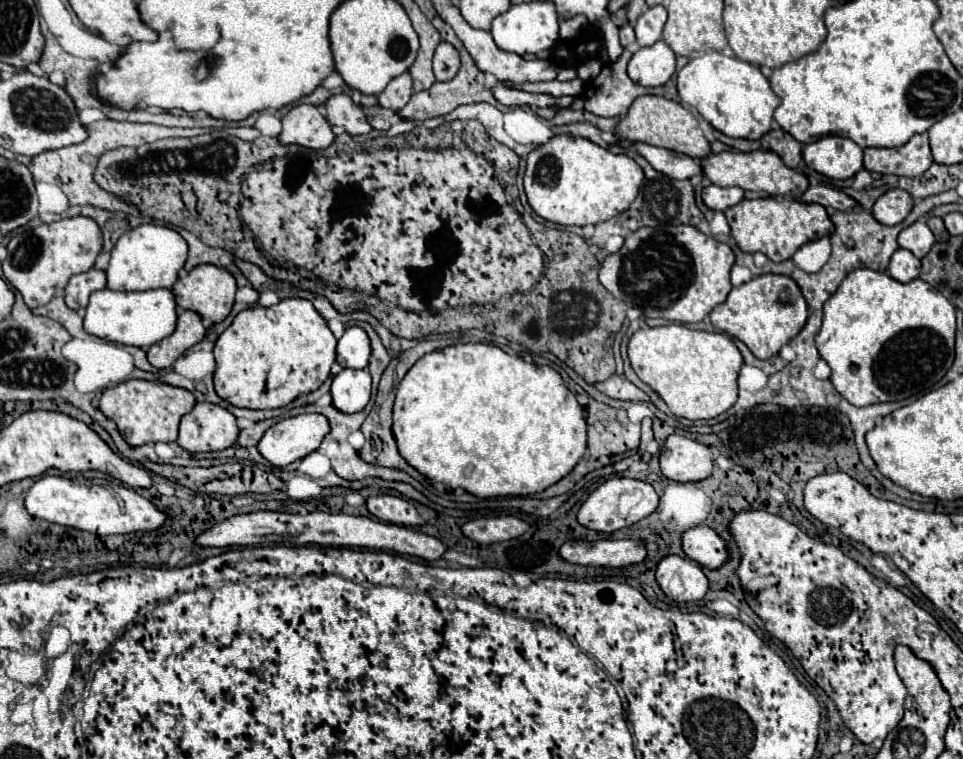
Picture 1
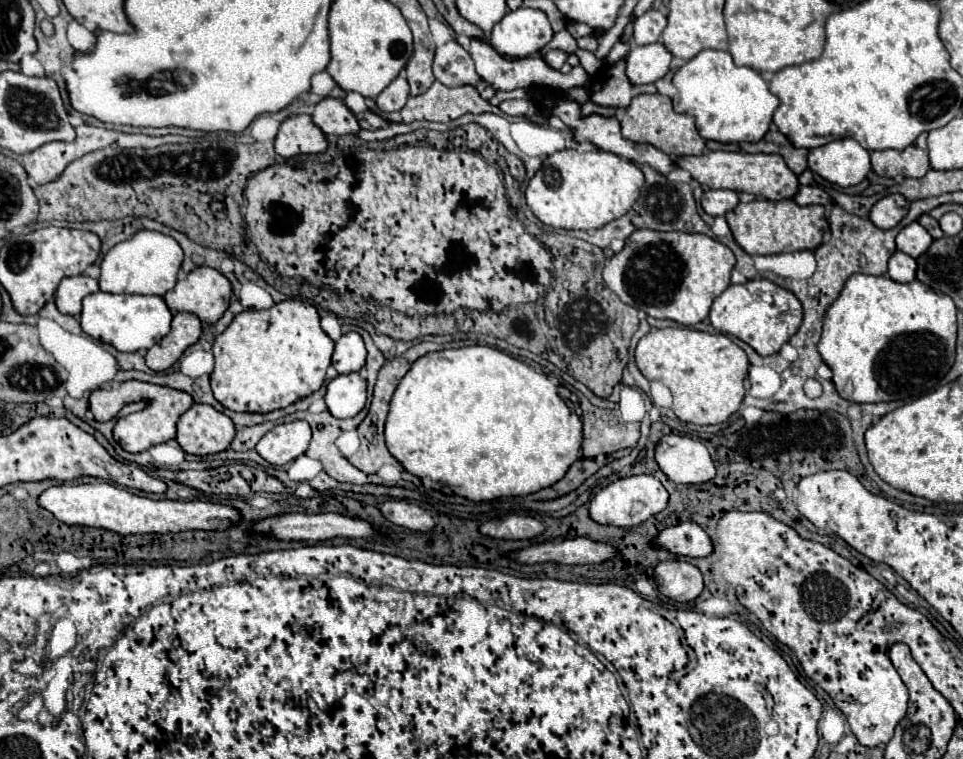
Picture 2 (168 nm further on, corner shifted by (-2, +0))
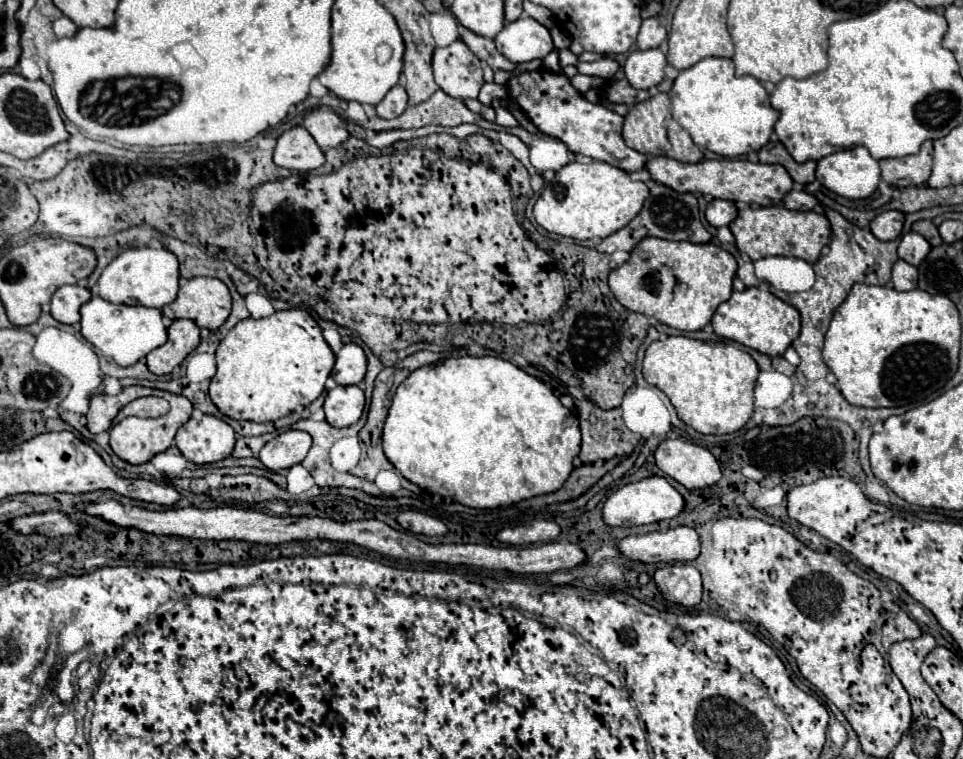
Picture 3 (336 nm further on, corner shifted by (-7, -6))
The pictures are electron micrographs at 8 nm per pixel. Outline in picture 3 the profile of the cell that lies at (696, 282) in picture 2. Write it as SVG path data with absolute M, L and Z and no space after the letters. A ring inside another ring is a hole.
M646 237L632 249L630 259L610 273L608 283L626 309L656 317L660 323L680 331L700 331L710 323L716 307L730 299L734 275L736 259L712 243L698 245Z

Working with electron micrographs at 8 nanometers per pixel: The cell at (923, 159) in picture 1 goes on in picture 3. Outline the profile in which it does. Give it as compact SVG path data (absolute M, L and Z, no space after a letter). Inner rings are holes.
M926 141L916 155L900 159L882 159L880 161L882 179L890 185L910 187L924 185L932 171L932 141Z

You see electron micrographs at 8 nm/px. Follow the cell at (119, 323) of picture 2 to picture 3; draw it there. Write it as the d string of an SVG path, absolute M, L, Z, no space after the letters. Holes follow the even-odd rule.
M92 297L88 303L80 307L80 333L82 337L94 345L106 359L112 359L120 367L130 367L142 357L146 357L152 349L166 343L166 325L162 321L160 309L150 307L130 307L130 305L114 305L104 301L102 297Z

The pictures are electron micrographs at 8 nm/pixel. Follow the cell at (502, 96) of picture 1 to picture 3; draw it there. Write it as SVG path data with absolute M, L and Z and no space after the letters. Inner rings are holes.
M496 107L494 111L496 111L496 123L498 123L500 127L516 127L516 125L518 125L510 111L506 111L506 109L502 109L502 107Z

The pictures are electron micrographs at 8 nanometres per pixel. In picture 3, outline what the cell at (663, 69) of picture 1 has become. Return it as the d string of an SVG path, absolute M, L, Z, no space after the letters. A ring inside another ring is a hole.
M660 49L632 51L624 63L624 73L634 89L648 89L664 79L666 55Z

